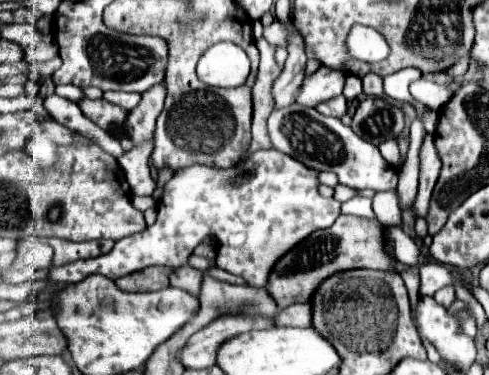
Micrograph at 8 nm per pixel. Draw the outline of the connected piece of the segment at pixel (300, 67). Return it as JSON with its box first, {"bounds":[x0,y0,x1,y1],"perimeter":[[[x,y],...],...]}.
{"bounds":[274,33,306,107],"perimeter":[[[288,33],[290,43],[288,43],[288,59],[282,75],[274,83],[274,99],[276,107],[286,107],[296,101],[302,79],[304,79],[304,63],[306,63],[306,53],[304,53],[304,39],[300,33]]]}

